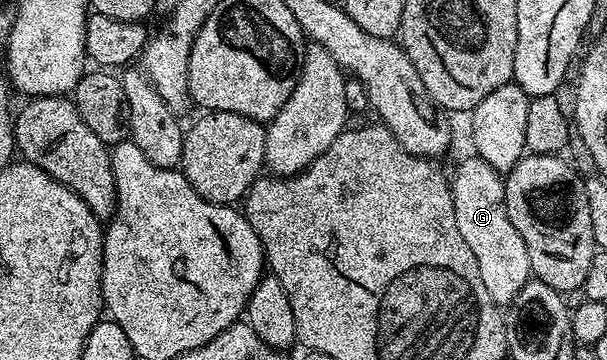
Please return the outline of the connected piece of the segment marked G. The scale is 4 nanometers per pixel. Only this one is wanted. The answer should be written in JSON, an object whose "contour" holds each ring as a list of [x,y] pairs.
{"contour":[[[478,155],[470,156],[456,167],[455,181],[453,177],[450,182],[457,228],[477,258],[477,268],[481,270],[485,291],[489,291],[496,305],[507,307],[527,281],[532,280],[529,251],[525,251],[525,239],[517,235],[517,227],[513,227],[509,219],[504,178],[496,169],[489,167],[485,159]]]}

